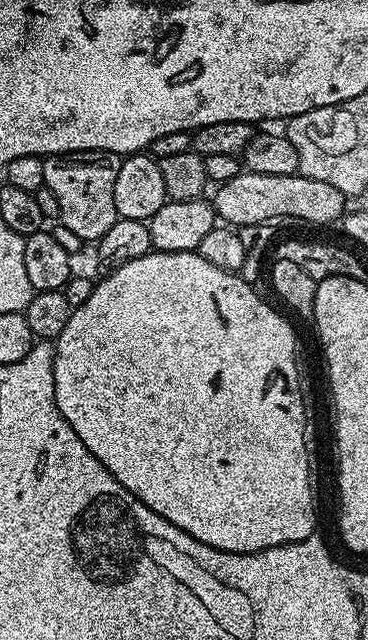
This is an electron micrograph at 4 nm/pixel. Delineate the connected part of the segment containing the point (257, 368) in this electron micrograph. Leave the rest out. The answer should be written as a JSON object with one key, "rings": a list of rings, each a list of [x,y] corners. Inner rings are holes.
{"rings":[[[151,250],[140,258],[132,258],[132,262],[124,262],[124,266],[109,269],[95,283],[92,295],[88,297],[88,302],[84,306],[73,309],[68,318],[68,326],[58,335],[54,344],[54,381],[56,382],[56,406],[60,406],[60,414],[76,430],[76,438],[88,446],[88,450],[93,456],[144,506],[148,506],[156,514],[160,514],[168,522],[180,526],[192,538],[204,542],[204,546],[212,546],[216,550],[224,550],[232,554],[248,554],[249,552],[269,552],[272,546],[284,546],[285,544],[300,544],[311,539],[314,532],[314,492],[310,489],[310,452],[306,449],[306,408],[302,405],[304,393],[292,387],[292,380],[297,376],[297,366],[290,360],[290,338],[289,331],[284,330],[284,326],[278,321],[279,313],[270,312],[270,308],[254,293],[255,285],[243,279],[239,273],[220,270],[220,266],[212,266],[212,262],[204,262],[204,258],[199,256],[197,251],[193,252],[156,252]]]}

